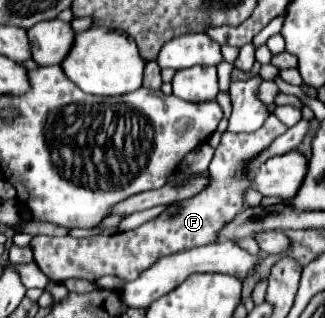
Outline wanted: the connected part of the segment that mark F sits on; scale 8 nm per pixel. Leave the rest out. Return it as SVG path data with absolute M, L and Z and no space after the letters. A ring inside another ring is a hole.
M270 114L266 124L252 134L224 132L210 164L208 186L194 198L168 204L158 218L130 232L120 232L112 236L102 234L102 236L88 236L88 238L34 236L32 250L34 250L34 260L38 268L54 282L66 282L68 278L84 278L94 282L106 274L118 276L124 282L132 282L138 278L140 272L150 268L162 256L216 242L216 232L228 220L232 220L232 216L236 216L236 212L240 212L240 208L244 206L244 192L252 184L252 178L246 170L248 164L260 152L270 148L270 144L278 136L282 136L286 130L288 128L274 114Z

